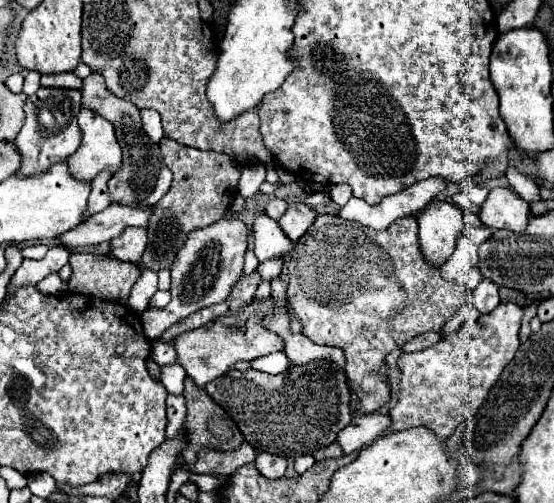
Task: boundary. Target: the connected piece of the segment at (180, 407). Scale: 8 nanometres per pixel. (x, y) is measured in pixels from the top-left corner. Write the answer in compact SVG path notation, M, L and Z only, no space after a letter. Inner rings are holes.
M169 394L166 399L166 406L168 419L166 438L168 439L175 437L184 424L187 415L187 402L183 394Z

